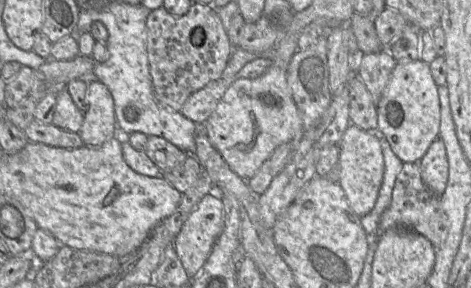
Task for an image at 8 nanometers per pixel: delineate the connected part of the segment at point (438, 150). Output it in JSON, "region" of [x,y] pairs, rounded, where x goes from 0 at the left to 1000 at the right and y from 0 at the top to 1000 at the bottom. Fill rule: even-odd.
{"region":[[[924,483],[887,559],[894,622],[921,670],[936,677],[951,628],[953,573],[938,483]]]}

